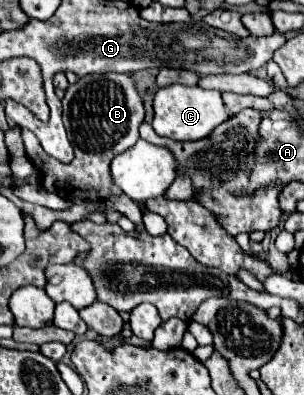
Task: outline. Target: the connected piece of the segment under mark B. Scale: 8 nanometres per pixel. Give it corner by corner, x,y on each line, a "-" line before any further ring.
95,73
81,77
65,91
63,111
67,133
71,133
71,143
75,147
75,159
71,163
61,163
47,155
37,137
31,131
21,129
27,157
41,171
41,187
49,193
55,191
67,201
107,201
121,195
121,189
117,189
109,177
109,163
117,153
123,153
137,143
139,125
145,117
133,79
121,73

